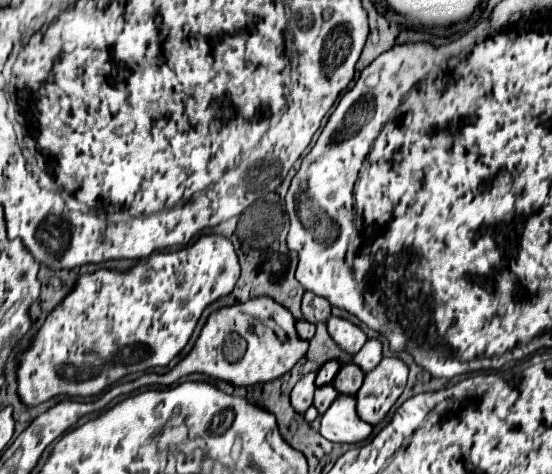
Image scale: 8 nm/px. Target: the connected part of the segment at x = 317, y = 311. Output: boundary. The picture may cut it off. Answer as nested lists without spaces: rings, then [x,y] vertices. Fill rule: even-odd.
[[[305,292],[301,310],[303,310],[303,318],[307,322],[313,322],[313,324],[323,322],[323,320],[327,320],[331,316],[331,304],[329,304],[329,300],[321,298],[321,296],[313,294],[313,292]]]

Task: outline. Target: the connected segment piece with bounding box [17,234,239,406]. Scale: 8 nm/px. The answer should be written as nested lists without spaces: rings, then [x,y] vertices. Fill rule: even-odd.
[[[219,234],[201,236],[193,246],[177,252],[155,252],[127,272],[97,270],[77,280],[75,290],[45,320],[31,348],[21,354],[17,392],[27,406],[37,406],[53,396],[95,396],[125,374],[167,366],[189,342],[193,328],[207,304],[225,296],[239,278],[239,262],[233,244]]]

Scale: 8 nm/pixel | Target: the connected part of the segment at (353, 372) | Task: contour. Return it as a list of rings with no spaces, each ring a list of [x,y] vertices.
[[[343,364],[341,370],[337,372],[335,380],[333,380],[333,386],[339,394],[349,394],[349,396],[355,396],[363,384],[363,378],[365,378],[365,372],[355,366],[355,364]]]

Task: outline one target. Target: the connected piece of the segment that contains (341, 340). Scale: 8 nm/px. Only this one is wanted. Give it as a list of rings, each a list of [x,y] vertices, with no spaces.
[[[331,316],[327,320],[327,330],[329,330],[331,338],[335,340],[335,344],[349,354],[357,354],[363,348],[363,344],[367,342],[367,336],[355,324],[351,324],[349,320],[343,320],[343,318]]]

